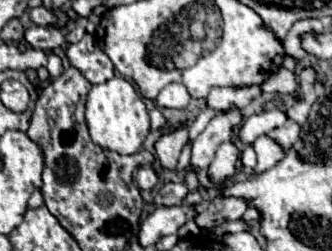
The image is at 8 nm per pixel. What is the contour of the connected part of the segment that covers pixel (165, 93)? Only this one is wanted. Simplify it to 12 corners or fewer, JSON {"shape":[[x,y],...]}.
{"shape":[[168,84],[154,102],[160,108],[186,108],[184,84]]}

